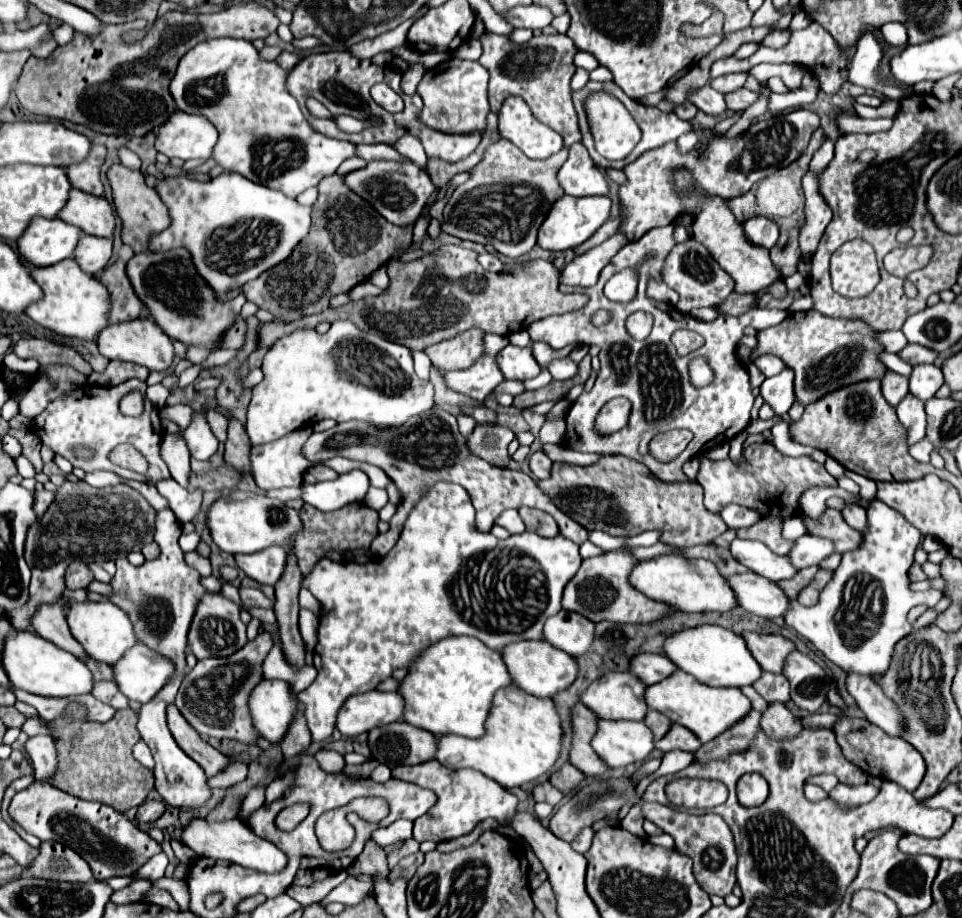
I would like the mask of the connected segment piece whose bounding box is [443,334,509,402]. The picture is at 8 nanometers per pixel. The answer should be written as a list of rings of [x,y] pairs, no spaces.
[[[487,334],[485,336],[485,356],[467,370],[461,372],[445,372],[445,386],[453,392],[465,394],[473,400],[485,400],[493,388],[503,382],[503,374],[495,364],[495,354],[509,344],[507,336]]]

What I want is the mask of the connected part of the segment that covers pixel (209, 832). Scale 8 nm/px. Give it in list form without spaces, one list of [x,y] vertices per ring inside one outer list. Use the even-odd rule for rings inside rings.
[[[209,818],[191,820],[189,826],[181,832],[181,842],[189,846],[197,856],[207,856],[213,860],[229,860],[259,872],[279,872],[287,864],[287,856],[277,846],[273,846],[265,838],[255,836],[237,818],[235,820],[209,820]]]

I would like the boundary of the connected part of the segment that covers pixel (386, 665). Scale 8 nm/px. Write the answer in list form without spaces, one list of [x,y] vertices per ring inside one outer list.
[[[435,484],[433,488],[425,490],[423,498],[419,500],[419,504],[411,510],[403,532],[397,540],[397,544],[389,550],[389,554],[377,558],[371,556],[365,564],[353,562],[353,560],[343,560],[343,562],[333,562],[329,558],[321,558],[315,568],[303,578],[303,586],[319,600],[321,604],[321,614],[319,614],[319,642],[315,646],[315,668],[317,668],[317,678],[315,682],[303,690],[299,694],[299,700],[305,704],[305,718],[311,730],[311,740],[313,742],[321,742],[327,740],[333,730],[335,730],[335,720],[337,720],[337,712],[343,706],[343,702],[359,692],[369,692],[375,690],[375,686],[379,682],[383,682],[385,678],[389,678],[393,674],[393,670],[397,668],[409,668],[411,662],[415,660],[415,656],[425,650],[427,646],[439,642],[441,638],[447,636],[473,636],[477,640],[481,640],[485,646],[493,648],[493,650],[503,650],[503,646],[511,644],[511,642],[519,642],[519,640],[543,640],[543,624],[549,616],[557,614],[561,610],[561,596],[563,596],[563,588],[565,584],[573,578],[573,574],[579,570],[581,564],[581,556],[579,556],[579,546],[573,544],[571,540],[567,540],[565,536],[557,534],[555,538],[543,538],[537,536],[535,532],[523,532],[517,536],[509,536],[507,540],[499,540],[493,534],[483,534],[475,528],[475,510],[473,504],[469,500],[469,494],[459,486],[459,484]]]

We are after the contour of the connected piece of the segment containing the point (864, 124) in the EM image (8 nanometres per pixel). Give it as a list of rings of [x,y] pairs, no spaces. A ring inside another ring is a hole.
[[[841,114],[837,116],[837,126],[839,126],[839,132],[843,134],[849,134],[849,132],[859,132],[859,134],[871,134],[875,130],[885,130],[891,126],[891,118],[877,118],[877,120],[865,120],[865,118],[859,118],[859,116],[847,116],[847,114]]]

